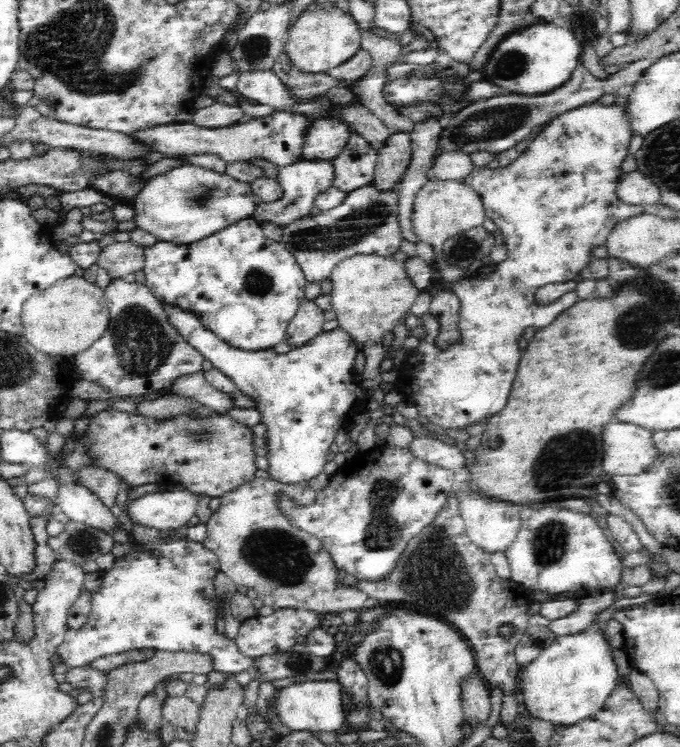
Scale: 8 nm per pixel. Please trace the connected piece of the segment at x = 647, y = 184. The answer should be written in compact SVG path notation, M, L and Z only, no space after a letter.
M635 169L623 173L615 186L618 200L630 206L646 207L652 205L657 199L657 188L649 181L647 176Z

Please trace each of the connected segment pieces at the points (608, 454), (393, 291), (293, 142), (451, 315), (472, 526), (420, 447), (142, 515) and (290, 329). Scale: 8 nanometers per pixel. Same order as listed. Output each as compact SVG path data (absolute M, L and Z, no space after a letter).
M610 421L601 428L601 464L604 474L640 474L658 454L651 431Z
M374 254L354 255L339 262L329 276L332 282L329 298L332 310L336 312L339 327L357 344L379 342L385 332L392 331L396 324L403 322L410 314L410 307L421 293L414 288L408 276L405 263L392 257L381 257Z
M276 112L254 121L220 129L202 129L190 122L174 122L174 124L152 126L146 130L134 130L127 136L136 142L136 145L144 147L148 153L160 152L169 156L178 156L178 154L192 154L192 152L219 152L227 162L249 161L256 157L269 160L278 166L286 166L300 161L299 138L312 121L313 118L306 118L299 114Z
M453 289L436 290L432 294L430 313L442 323L442 334L438 335L438 345L447 345L456 338L456 322L461 307L460 299Z
M465 487L460 490L458 498L460 498L460 511L465 520L467 535L472 542L486 554L505 554L506 550L516 542L521 527L520 512L523 507L509 502L471 498L465 494Z
M413 436L408 444L409 449L416 458L431 465L456 471L463 468L463 464L467 461L456 445L442 442L442 440L434 437Z
M189 490L148 493L132 502L131 520L154 529L171 531L187 524L196 514L198 496Z
M304 298L286 325L284 342L290 350L298 350L324 332L324 322L322 310L312 300Z

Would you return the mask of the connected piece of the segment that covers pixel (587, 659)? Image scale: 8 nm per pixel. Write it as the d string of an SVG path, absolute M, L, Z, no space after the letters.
M593 624L582 634L559 637L524 666L519 688L531 717L556 728L568 728L600 710L619 682L620 674L609 644Z

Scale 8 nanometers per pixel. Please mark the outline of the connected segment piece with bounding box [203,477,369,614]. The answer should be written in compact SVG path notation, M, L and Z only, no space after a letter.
M256 478L250 484L240 486L238 490L224 494L220 498L220 505L215 510L207 524L207 535L203 540L204 545L218 555L221 563L221 571L232 583L237 586L246 586L258 593L258 599L264 602L265 606L273 609L300 608L312 610L318 614L334 612L339 614L344 610L363 611L364 602L369 598L360 590L338 584L336 578L338 572L329 554L321 547L321 542L309 532L302 530L300 525L292 521L292 517L280 507L282 498L289 498L293 506L304 508L312 504L315 498L315 491L304 484L284 486L276 479Z

